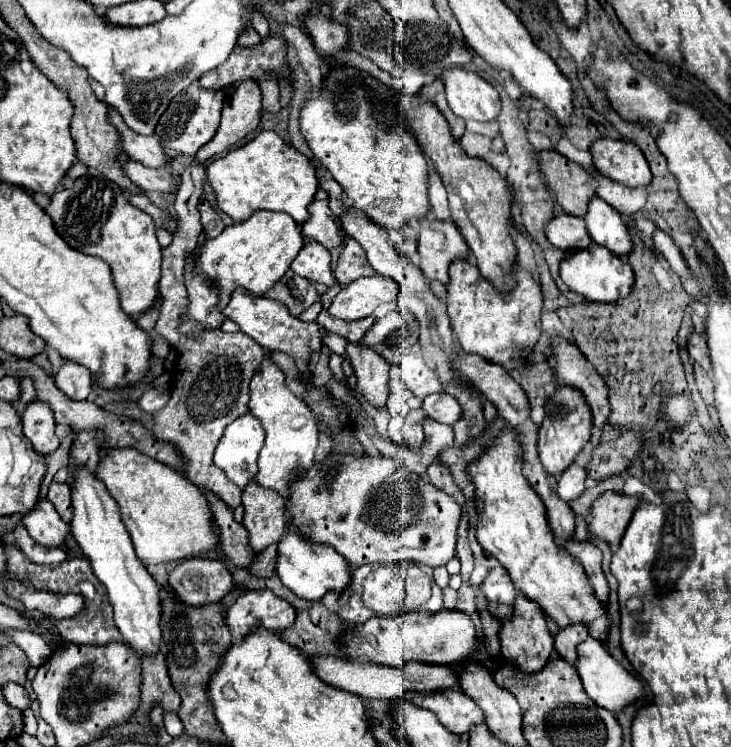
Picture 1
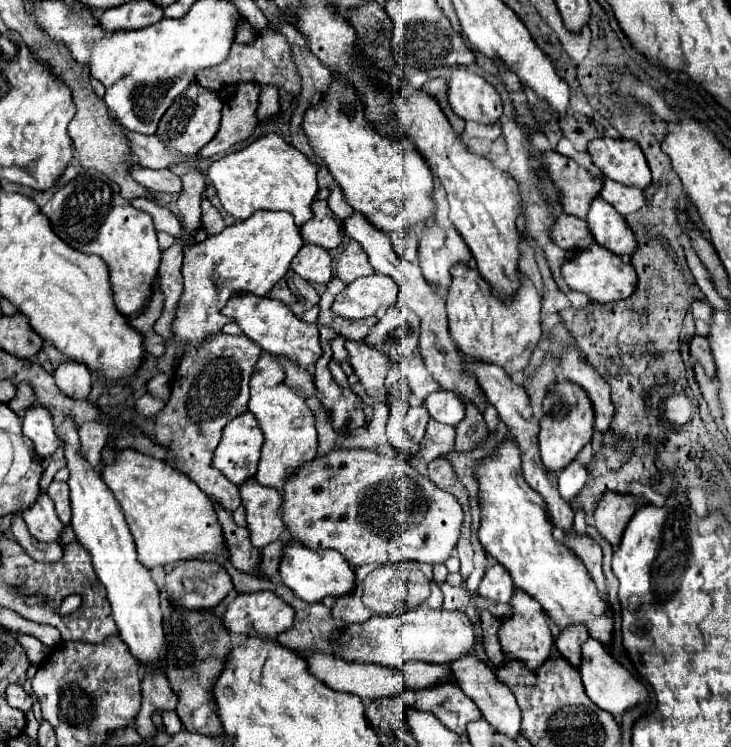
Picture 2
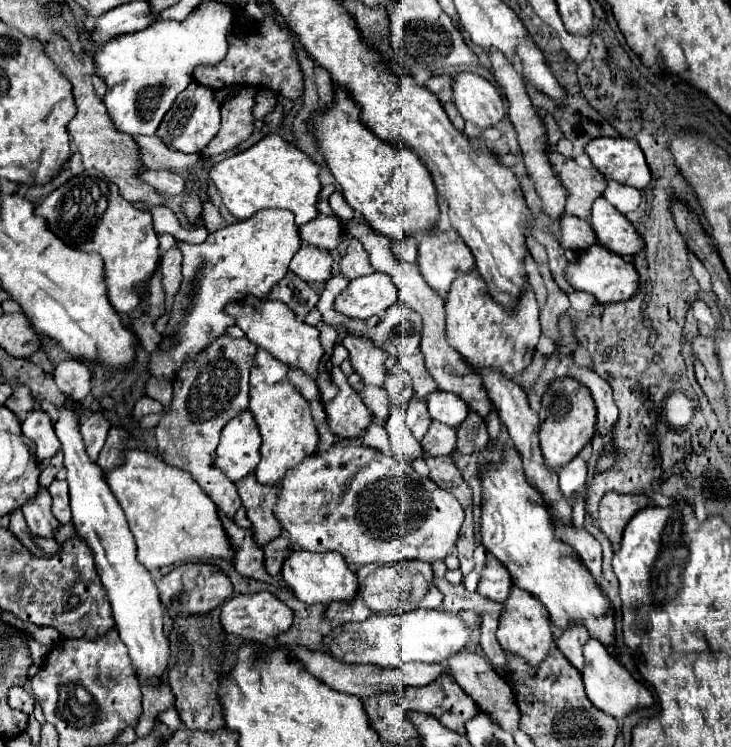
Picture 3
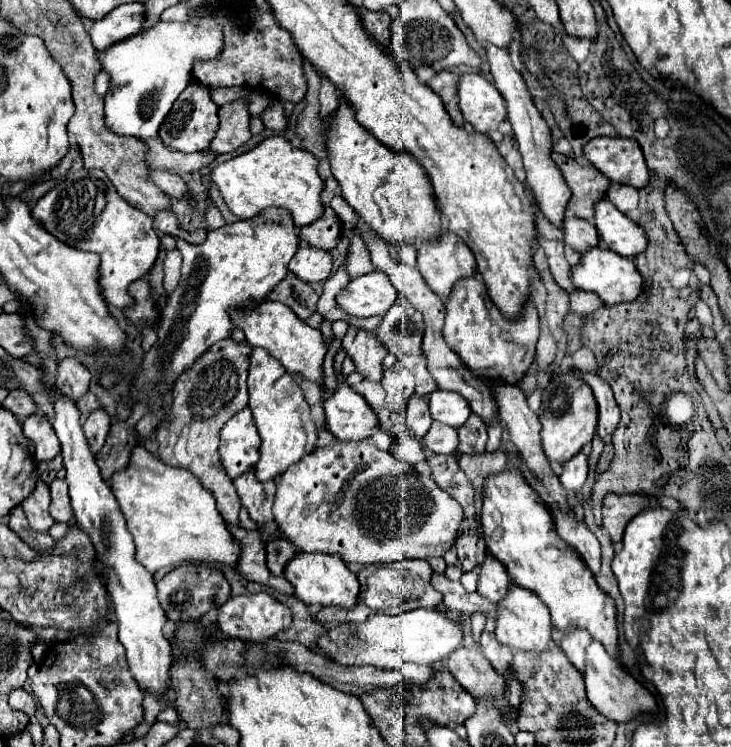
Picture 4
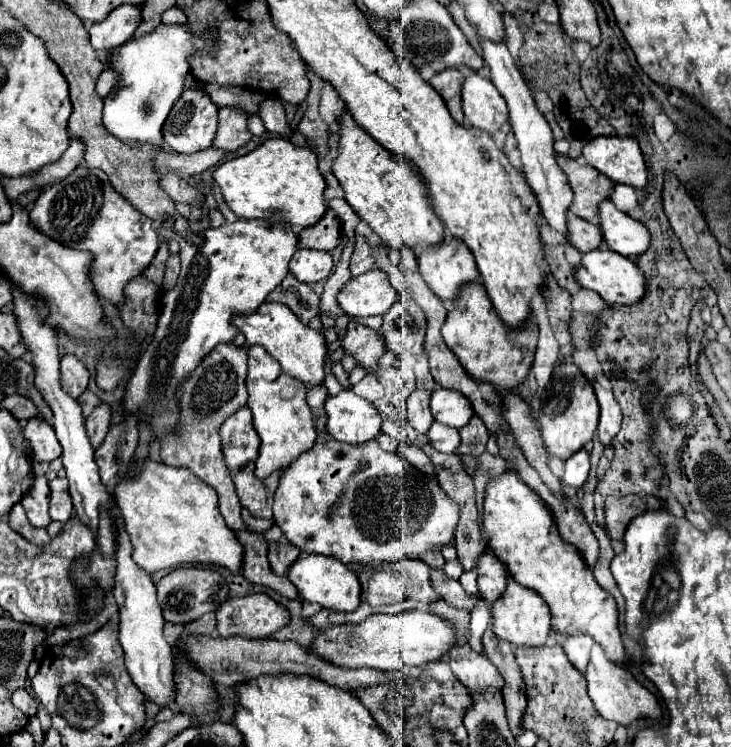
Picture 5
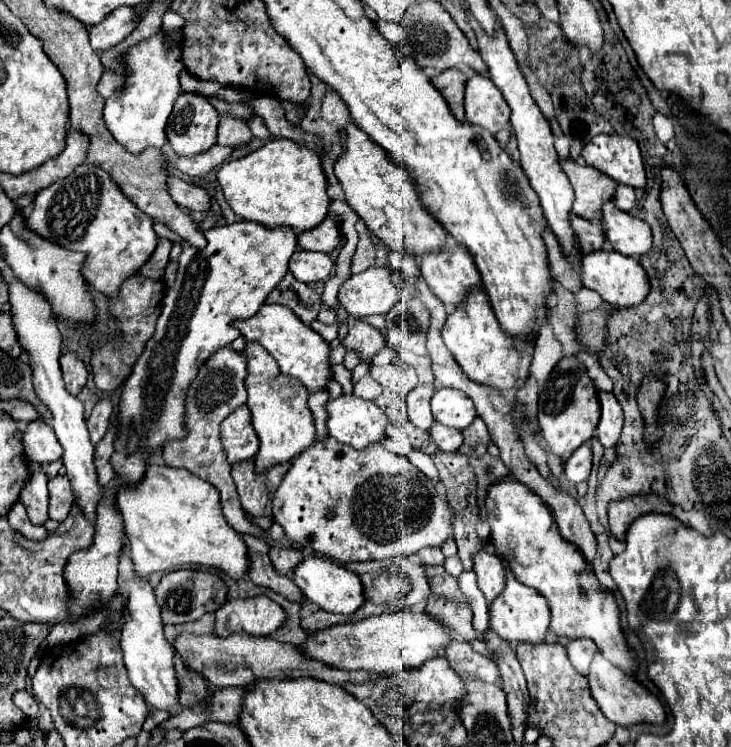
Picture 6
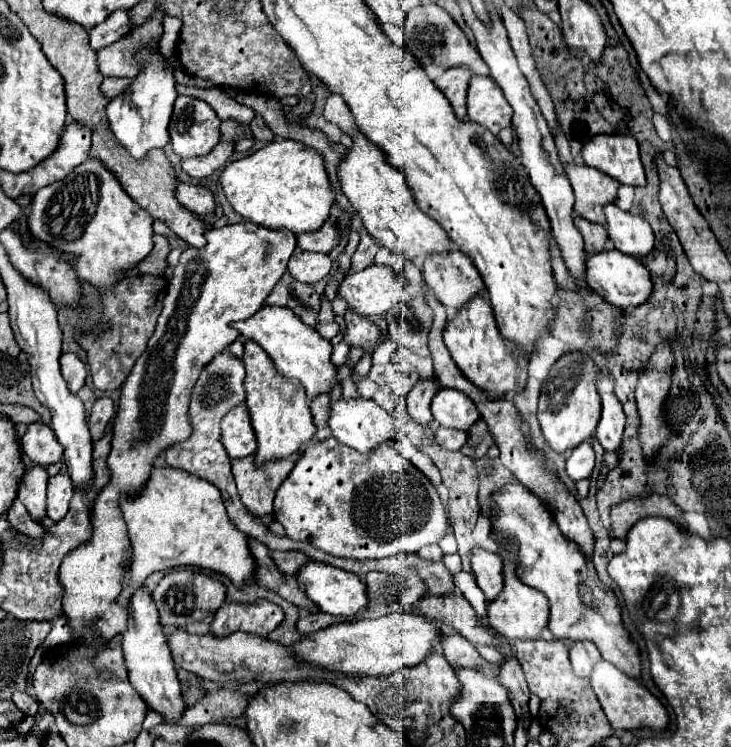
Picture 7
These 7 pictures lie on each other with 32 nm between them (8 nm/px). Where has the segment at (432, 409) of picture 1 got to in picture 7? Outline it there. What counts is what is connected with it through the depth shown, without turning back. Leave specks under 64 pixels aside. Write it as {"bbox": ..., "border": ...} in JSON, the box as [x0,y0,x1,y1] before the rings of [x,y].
{"bbox":[432,388,480,430],"border":[[[440,388],[432,398],[432,414],[438,424],[456,430],[468,430],[480,418],[474,402],[454,388]]]}

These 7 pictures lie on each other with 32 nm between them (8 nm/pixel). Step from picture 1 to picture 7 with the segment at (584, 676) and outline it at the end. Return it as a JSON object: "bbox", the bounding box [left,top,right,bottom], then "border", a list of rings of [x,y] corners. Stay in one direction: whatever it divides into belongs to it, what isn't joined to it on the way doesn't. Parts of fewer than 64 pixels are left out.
{"bbox":[590,660,668,730],"border":[[[598,660],[592,668],[590,684],[592,684],[592,690],[594,690],[598,702],[600,702],[602,710],[604,710],[604,714],[610,720],[614,730],[634,730],[640,726],[648,726],[654,730],[666,728],[668,712],[662,706],[662,702],[656,696],[652,696],[646,686],[642,686],[638,680],[626,676],[614,664],[610,664],[606,660]]]}

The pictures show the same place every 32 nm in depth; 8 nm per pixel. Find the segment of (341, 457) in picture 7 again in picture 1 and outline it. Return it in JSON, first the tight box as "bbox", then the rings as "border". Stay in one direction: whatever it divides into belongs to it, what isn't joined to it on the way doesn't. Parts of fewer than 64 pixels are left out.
{"bbox":[290,456,460,570],"border":[[[346,456],[342,458],[340,474],[336,476],[332,488],[326,488],[324,474],[328,470],[328,460],[322,466],[316,466],[310,474],[300,476],[292,484],[292,516],[290,520],[308,536],[312,542],[324,542],[336,548],[350,564],[364,566],[370,562],[378,564],[396,564],[396,562],[418,562],[426,564],[432,570],[446,566],[454,558],[456,548],[456,528],[460,520],[460,506],[444,492],[428,484],[424,478],[410,474],[402,468],[400,462],[386,460],[382,456]]]}

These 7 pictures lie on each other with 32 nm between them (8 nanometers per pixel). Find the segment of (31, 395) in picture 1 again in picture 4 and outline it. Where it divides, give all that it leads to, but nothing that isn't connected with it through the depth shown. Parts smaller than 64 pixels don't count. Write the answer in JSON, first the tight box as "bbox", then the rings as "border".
{"bbox":[4,388,38,422],"border":[[[22,388],[12,390],[12,392],[8,394],[8,398],[4,400],[4,408],[12,410],[12,414],[14,414],[20,422],[24,422],[28,414],[34,414],[34,412],[38,410],[38,406],[36,406],[34,400],[30,398],[30,394],[28,394],[26,390],[22,390]]]}

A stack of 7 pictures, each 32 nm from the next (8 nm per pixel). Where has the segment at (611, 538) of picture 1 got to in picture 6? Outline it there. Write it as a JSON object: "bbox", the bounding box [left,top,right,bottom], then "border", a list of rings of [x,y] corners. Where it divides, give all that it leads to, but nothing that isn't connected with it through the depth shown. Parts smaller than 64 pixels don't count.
{"bbox":[608,496,666,540],"border":[[[628,496],[622,500],[612,500],[608,504],[610,534],[616,540],[624,540],[624,534],[626,534],[628,526],[632,524],[632,520],[636,520],[638,516],[642,516],[646,512],[652,512],[654,508],[658,512],[666,510],[666,504],[660,500],[660,496],[658,496],[658,502],[652,502],[652,500],[642,498],[642,496]]]}

